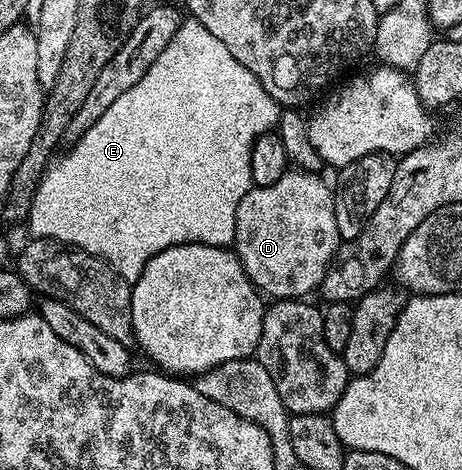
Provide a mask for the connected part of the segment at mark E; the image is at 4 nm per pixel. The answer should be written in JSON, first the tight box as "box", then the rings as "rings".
{"box":[26,18,282,282],"rings":[[[188,18],[181,23],[180,29],[174,34],[170,46],[158,54],[154,66],[146,70],[142,82],[138,86],[130,86],[86,134],[82,134],[79,140],[71,145],[72,148],[64,157],[53,159],[48,165],[44,176],[40,179],[40,185],[36,187],[36,193],[30,206],[30,214],[26,221],[26,227],[32,231],[31,235],[38,240],[58,240],[61,244],[80,249],[81,252],[89,252],[91,256],[98,256],[105,260],[111,268],[126,281],[134,282],[142,274],[147,263],[162,250],[173,248],[179,244],[205,244],[206,246],[218,246],[227,248],[236,243],[236,211],[238,202],[246,198],[246,194],[254,187],[252,183],[252,171],[250,170],[250,154],[254,150],[254,142],[260,137],[273,131],[280,122],[282,105],[226,50],[225,44],[219,38],[214,38],[206,26],[202,26],[194,19]]]}

